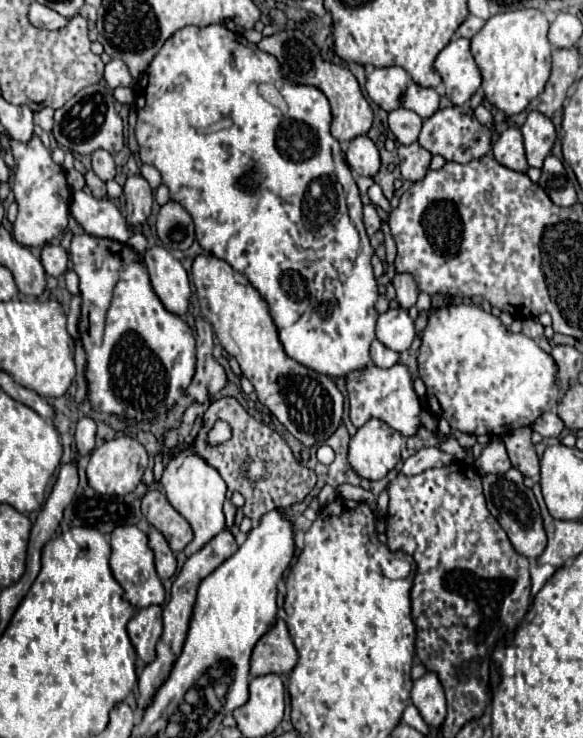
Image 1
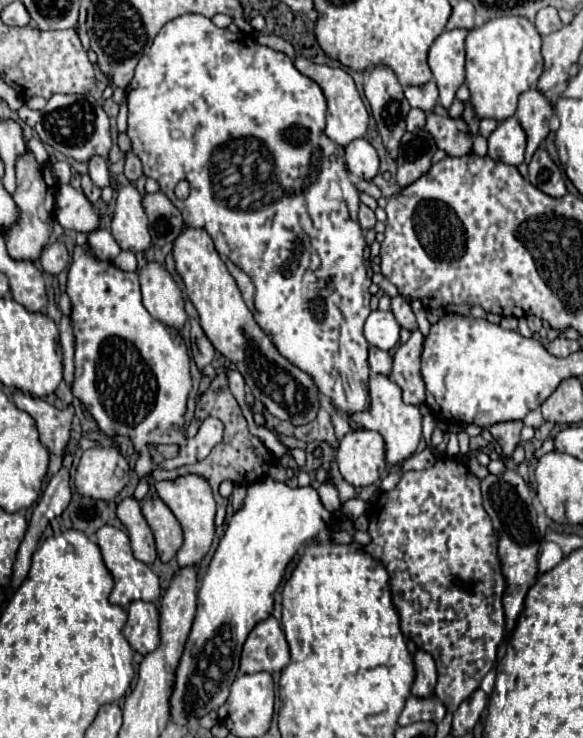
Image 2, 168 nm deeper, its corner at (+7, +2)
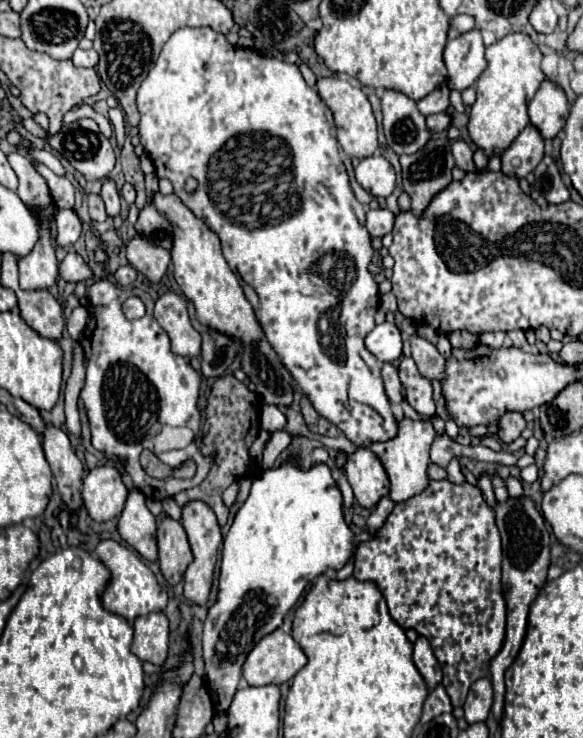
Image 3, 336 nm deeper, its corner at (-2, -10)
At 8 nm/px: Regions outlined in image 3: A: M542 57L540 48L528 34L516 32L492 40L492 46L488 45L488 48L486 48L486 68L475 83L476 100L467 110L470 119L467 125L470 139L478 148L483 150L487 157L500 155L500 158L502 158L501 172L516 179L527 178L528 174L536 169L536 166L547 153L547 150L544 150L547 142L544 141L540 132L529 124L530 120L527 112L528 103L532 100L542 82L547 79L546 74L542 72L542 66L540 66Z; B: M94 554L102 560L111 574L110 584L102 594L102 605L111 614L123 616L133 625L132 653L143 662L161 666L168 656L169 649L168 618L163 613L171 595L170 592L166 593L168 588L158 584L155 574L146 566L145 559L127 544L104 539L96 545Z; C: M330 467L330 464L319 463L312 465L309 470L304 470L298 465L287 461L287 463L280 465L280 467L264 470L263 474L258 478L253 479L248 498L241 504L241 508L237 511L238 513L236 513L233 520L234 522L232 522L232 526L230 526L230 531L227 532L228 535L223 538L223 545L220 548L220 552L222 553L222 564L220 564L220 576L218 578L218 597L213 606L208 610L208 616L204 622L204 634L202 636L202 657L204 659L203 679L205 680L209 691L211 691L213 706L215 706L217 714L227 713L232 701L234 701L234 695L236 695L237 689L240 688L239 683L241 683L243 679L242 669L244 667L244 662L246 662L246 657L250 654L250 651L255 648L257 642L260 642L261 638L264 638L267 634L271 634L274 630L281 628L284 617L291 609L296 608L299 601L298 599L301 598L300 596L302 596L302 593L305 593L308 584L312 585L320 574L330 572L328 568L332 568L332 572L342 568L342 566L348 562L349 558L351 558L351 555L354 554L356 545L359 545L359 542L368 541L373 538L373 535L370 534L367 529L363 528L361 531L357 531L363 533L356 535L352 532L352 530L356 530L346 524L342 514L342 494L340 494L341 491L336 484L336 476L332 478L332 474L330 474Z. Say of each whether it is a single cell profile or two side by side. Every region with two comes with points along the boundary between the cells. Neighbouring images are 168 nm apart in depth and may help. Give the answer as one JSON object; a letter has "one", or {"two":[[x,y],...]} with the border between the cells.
{"A":{"two":[[528,122],[517,136],[498,154]]},"B":{"two":[[162,612],[157,611],[140,615],[132,623]]},"C":"one"}

